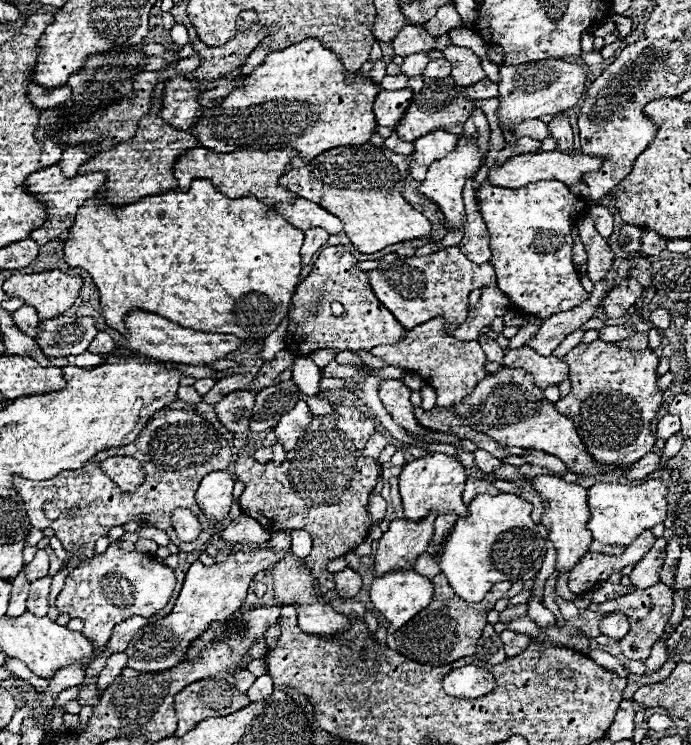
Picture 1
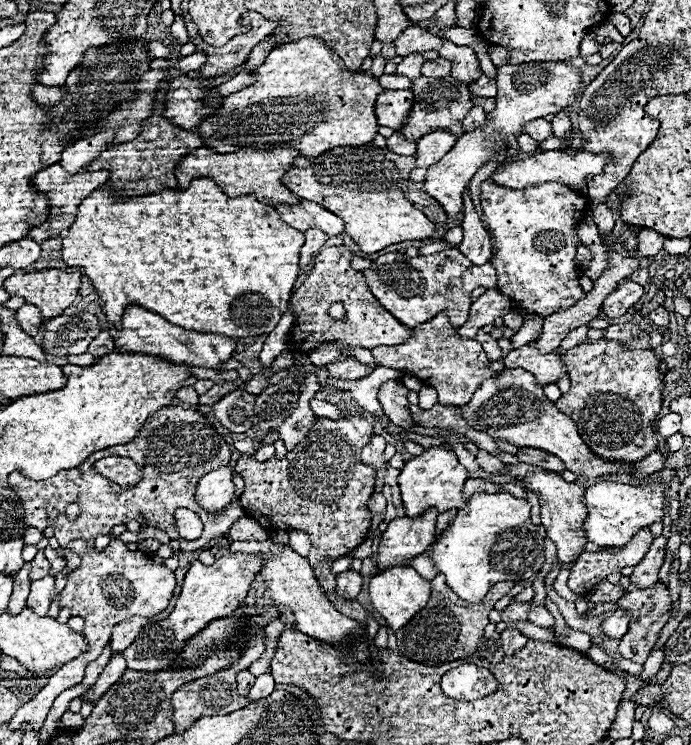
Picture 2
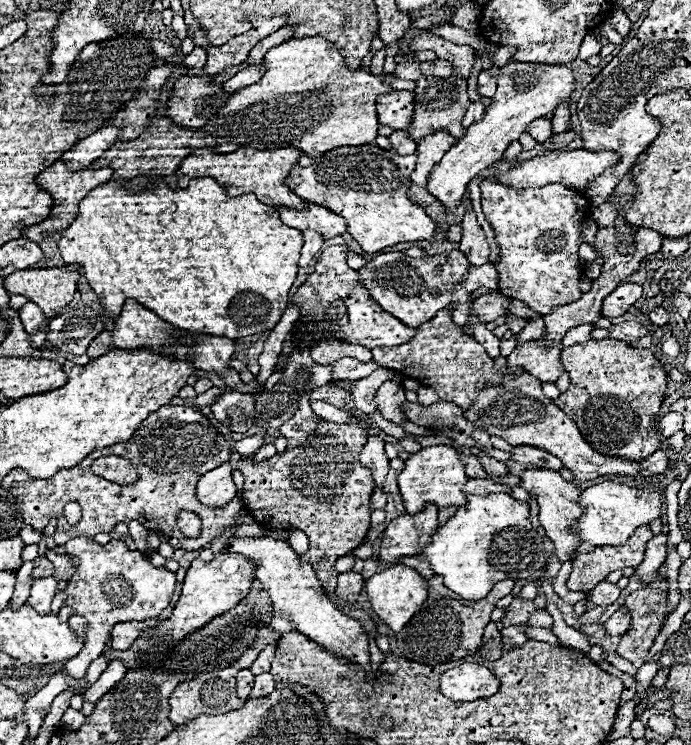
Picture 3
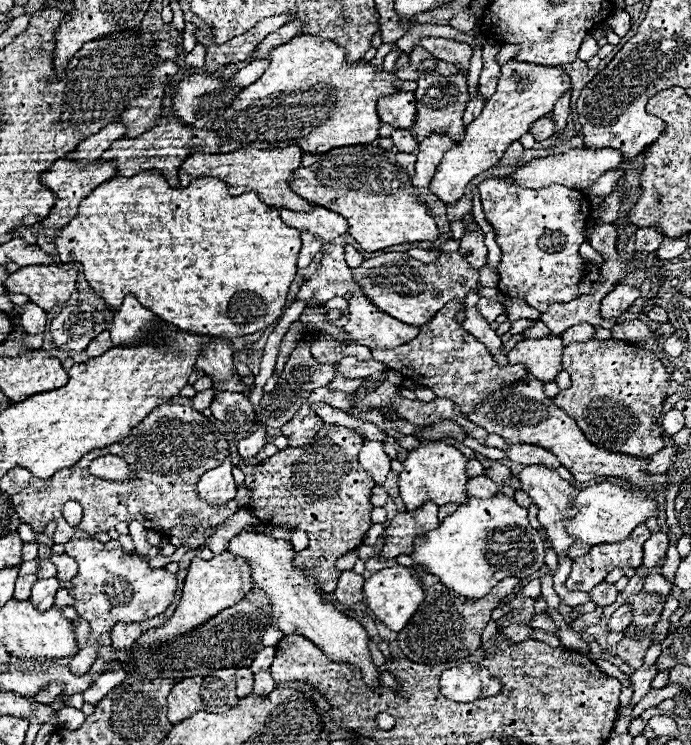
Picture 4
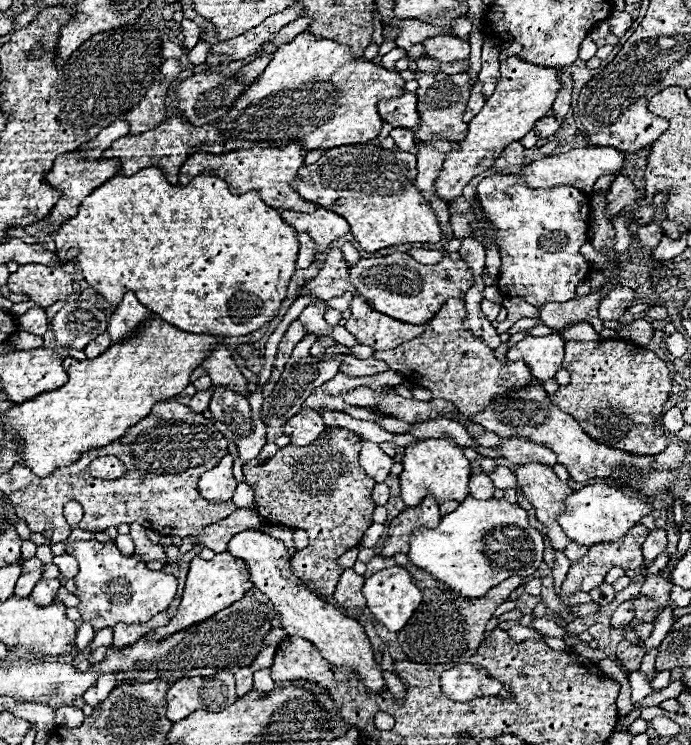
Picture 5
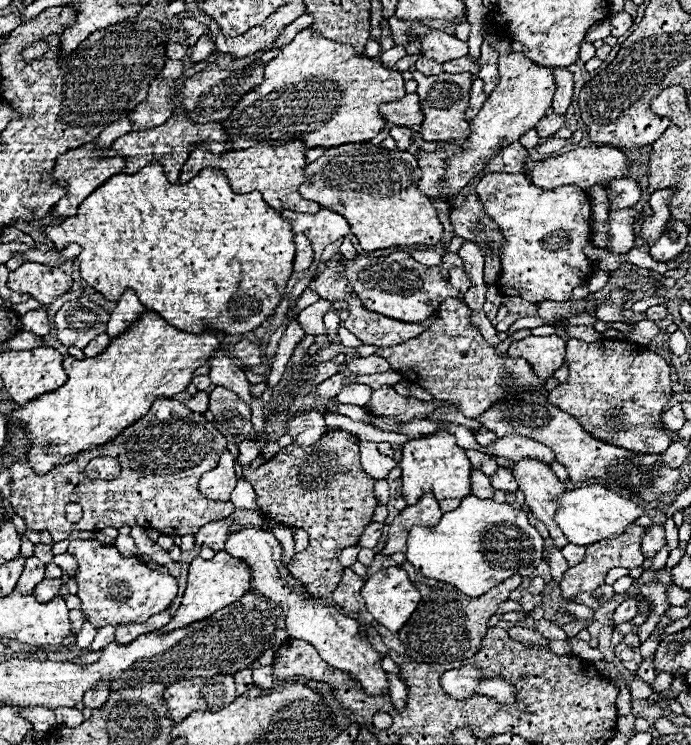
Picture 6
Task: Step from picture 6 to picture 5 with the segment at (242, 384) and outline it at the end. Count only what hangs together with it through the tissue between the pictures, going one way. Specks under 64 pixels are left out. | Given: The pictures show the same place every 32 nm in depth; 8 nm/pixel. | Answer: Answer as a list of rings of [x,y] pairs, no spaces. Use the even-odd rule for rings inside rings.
[[[224,342],[212,344],[212,350],[200,362],[200,368],[204,368],[208,372],[208,376],[212,378],[214,384],[218,384],[218,386],[236,384],[236,388],[238,388],[236,392],[240,392],[242,396],[248,396],[246,378],[238,372],[236,362],[232,358],[232,352],[228,350],[228,344],[224,344]]]

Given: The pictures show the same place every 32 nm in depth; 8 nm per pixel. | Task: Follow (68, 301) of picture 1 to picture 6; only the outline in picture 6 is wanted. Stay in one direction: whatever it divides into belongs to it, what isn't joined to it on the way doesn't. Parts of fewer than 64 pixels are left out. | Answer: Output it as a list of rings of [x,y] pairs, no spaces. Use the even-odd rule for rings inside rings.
[[[72,260],[60,268],[44,264],[22,264],[10,272],[8,288],[20,294],[30,294],[42,306],[50,306],[54,300],[72,290]]]

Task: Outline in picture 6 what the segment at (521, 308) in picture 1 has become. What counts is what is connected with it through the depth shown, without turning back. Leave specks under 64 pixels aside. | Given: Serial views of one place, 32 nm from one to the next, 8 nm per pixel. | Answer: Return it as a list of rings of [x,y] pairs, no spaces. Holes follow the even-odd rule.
[[[494,172],[478,182],[476,192],[486,214],[498,224],[506,240],[506,248],[500,256],[500,294],[522,296],[532,304],[544,300],[566,302],[572,290],[590,278],[594,268],[592,262],[582,254],[582,248],[592,242],[590,202],[584,190],[577,186],[543,190],[532,186],[522,172]]]

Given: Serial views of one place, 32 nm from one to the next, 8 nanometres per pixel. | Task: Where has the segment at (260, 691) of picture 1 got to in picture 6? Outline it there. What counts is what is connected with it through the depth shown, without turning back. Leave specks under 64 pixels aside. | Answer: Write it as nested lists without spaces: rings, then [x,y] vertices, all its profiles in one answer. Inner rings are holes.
[[[262,666],[254,670],[254,686],[260,690],[270,690],[274,684],[272,680],[272,666]]]

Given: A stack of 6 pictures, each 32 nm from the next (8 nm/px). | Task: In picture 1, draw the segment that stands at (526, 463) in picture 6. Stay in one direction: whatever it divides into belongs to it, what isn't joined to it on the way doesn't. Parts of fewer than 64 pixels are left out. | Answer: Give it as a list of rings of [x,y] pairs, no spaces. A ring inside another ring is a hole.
[[[538,476],[532,480],[534,488],[540,492],[542,504],[546,508],[542,524],[548,526],[550,532],[550,540],[554,542],[556,550],[558,550],[558,562],[556,562],[556,572],[560,574],[570,574],[576,566],[576,562],[588,552],[590,544],[592,544],[592,534],[586,528],[586,522],[590,520],[590,510],[588,510],[588,502],[586,502],[586,488],[580,484],[568,484],[562,478],[556,476]]]

